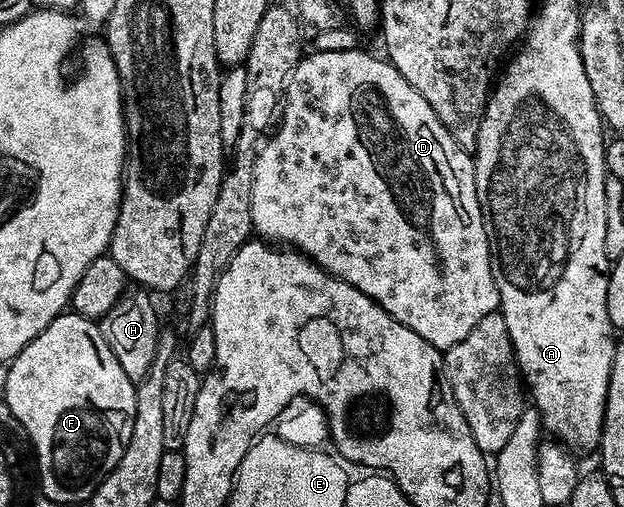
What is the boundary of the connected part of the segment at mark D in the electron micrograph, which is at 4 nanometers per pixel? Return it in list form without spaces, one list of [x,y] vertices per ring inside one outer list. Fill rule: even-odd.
[[[365,49],[306,53],[296,69],[292,69],[290,78],[286,80],[280,122],[258,149],[256,177],[252,181],[252,221],[255,232],[263,240],[274,245],[285,245],[305,255],[316,266],[323,267],[329,275],[360,289],[360,293],[379,303],[393,319],[408,325],[412,333],[424,337],[424,341],[436,348],[445,349],[456,345],[456,341],[464,341],[464,337],[468,337],[468,333],[472,333],[472,328],[480,322],[480,317],[488,317],[488,313],[499,310],[498,290],[490,268],[486,226],[482,220],[480,201],[476,197],[471,152],[460,149],[460,145],[452,141],[440,117],[432,113],[432,105],[428,105],[428,101],[424,101],[424,97],[420,97],[420,93],[416,93],[408,81],[404,81],[402,74],[390,64],[389,59],[377,59]]]

